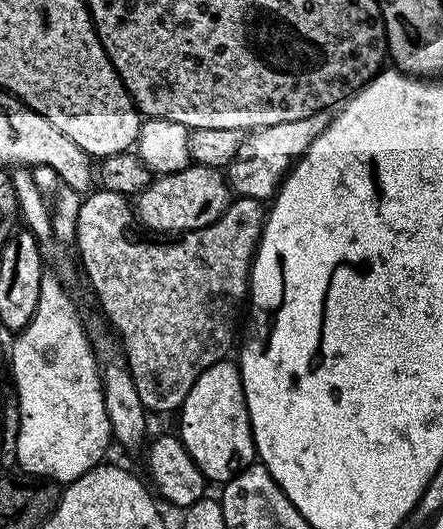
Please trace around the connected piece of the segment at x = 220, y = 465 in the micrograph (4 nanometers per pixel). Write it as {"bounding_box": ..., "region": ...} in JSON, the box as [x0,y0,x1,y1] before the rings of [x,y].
{"bounding_box":[177,358,256,482],"region":[[[227,358],[208,366],[196,378],[188,398],[184,398],[177,417],[177,435],[188,450],[196,466],[207,481],[225,482],[239,476],[256,460],[254,431],[250,425],[250,415],[246,405],[246,395],[242,385],[242,370],[233,359]]]}

